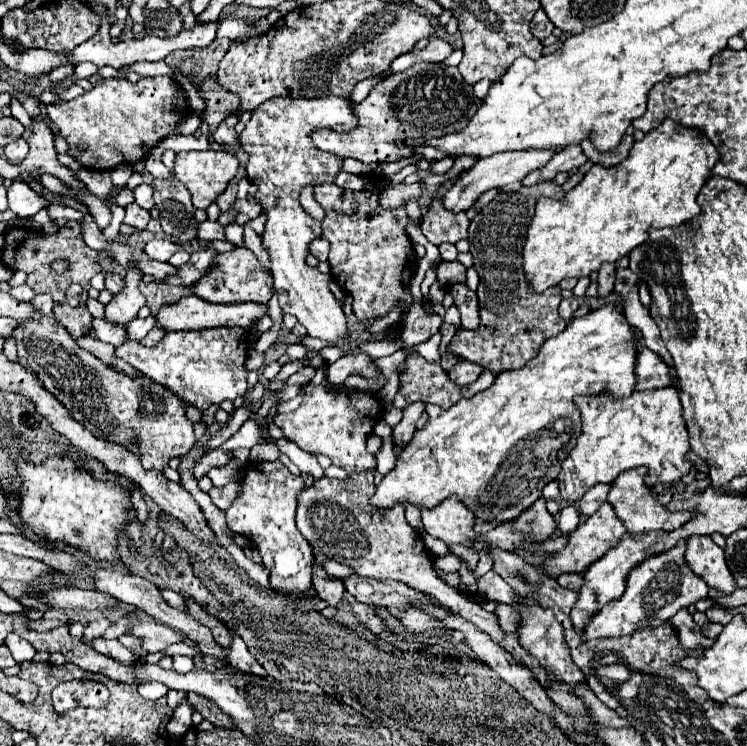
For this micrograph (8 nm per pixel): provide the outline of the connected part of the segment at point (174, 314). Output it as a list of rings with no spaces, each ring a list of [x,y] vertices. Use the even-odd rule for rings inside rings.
[[[196,295],[184,297],[182,301],[174,303],[174,305],[164,305],[160,309],[160,313],[156,315],[160,327],[164,327],[166,331],[200,331],[200,329],[210,329],[210,327],[244,327],[248,329],[252,323],[256,323],[258,319],[262,319],[264,315],[268,315],[268,305],[264,303],[204,303],[204,299],[196,299]]]

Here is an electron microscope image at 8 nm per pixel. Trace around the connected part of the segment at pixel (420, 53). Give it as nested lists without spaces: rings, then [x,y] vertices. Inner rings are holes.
[[[432,37],[430,43],[428,43],[424,49],[412,49],[410,53],[406,53],[406,55],[394,59],[394,61],[392,61],[392,71],[404,71],[404,69],[408,69],[410,65],[420,63],[420,61],[440,63],[440,61],[444,61],[452,51],[454,51],[454,47],[452,47],[448,41],[438,39],[438,37]]]

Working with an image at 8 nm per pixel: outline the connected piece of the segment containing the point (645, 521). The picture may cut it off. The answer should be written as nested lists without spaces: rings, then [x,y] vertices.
[[[636,467],[636,469],[628,469],[628,471],[620,473],[618,479],[612,483],[612,489],[606,499],[608,503],[612,503],[616,515],[624,521],[628,533],[648,533],[654,529],[672,531],[672,529],[678,529],[680,525],[684,525],[688,519],[692,519],[692,515],[696,515],[694,511],[670,511],[666,505],[656,501],[652,495],[652,489],[644,483],[646,473],[648,473],[646,467]]]

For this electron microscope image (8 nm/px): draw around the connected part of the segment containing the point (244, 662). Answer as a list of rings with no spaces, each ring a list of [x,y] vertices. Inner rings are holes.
[[[232,631],[232,645],[228,649],[228,661],[230,665],[234,665],[236,669],[244,671],[244,673],[254,673],[254,675],[264,675],[268,677],[268,673],[264,671],[264,667],[254,659],[254,655],[248,651],[246,643],[242,641],[240,635],[236,635]]]

